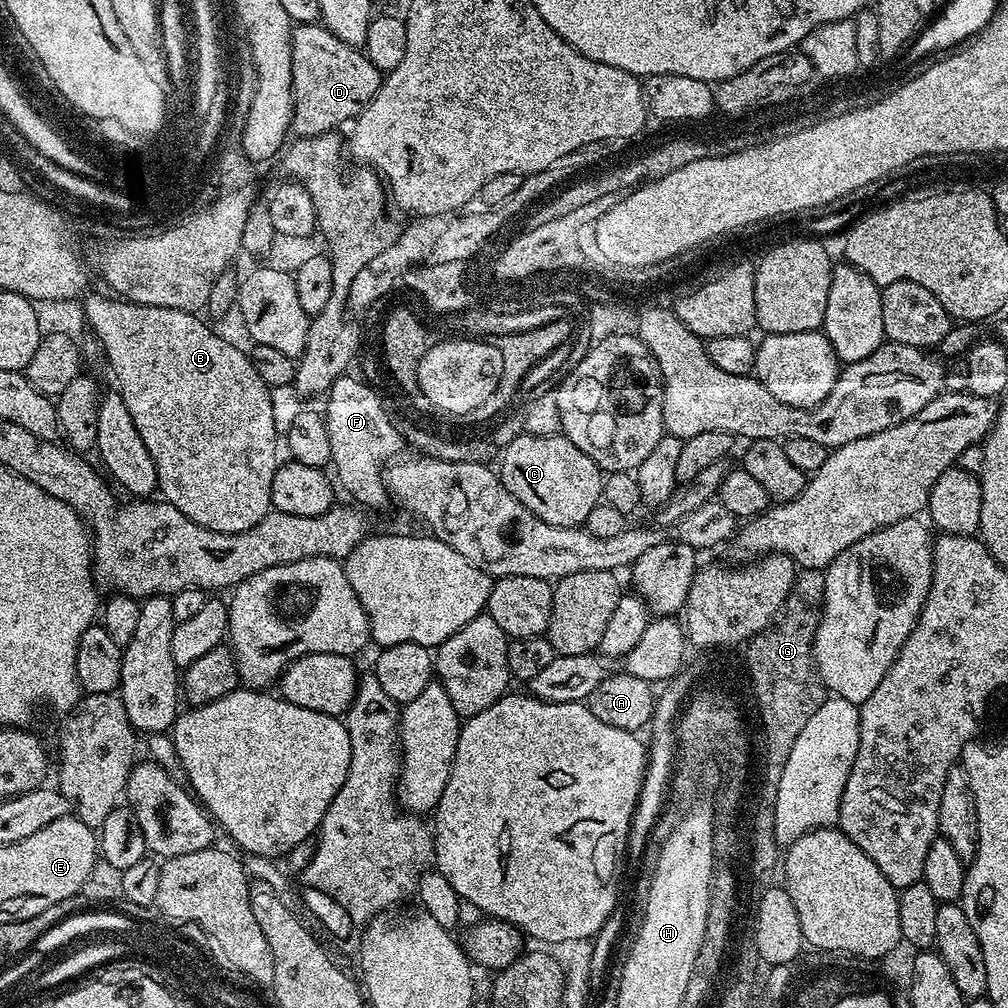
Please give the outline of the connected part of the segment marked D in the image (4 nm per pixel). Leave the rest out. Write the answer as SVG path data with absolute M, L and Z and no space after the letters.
M323 23L293 27L291 131L297 137L336 132L339 124L355 121L378 94L381 83L382 73L368 61L363 51L357 45L339 40Z

